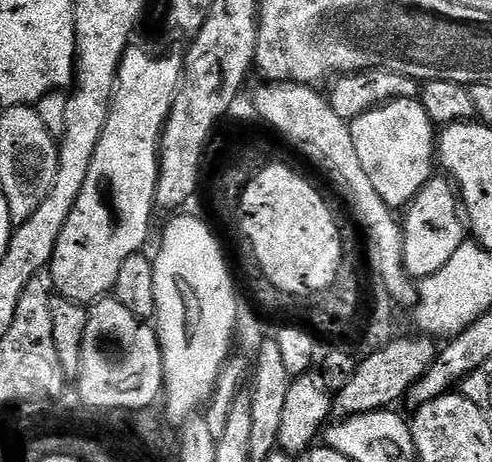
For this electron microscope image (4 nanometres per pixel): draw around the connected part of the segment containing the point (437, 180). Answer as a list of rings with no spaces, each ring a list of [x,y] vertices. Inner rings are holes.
[[[434,175],[429,178],[429,182],[414,195],[408,205],[404,206],[405,218],[401,217],[399,221],[401,266],[414,279],[435,275],[435,271],[439,271],[439,267],[445,266],[447,259],[451,259],[451,255],[455,255],[455,251],[459,251],[459,247],[466,244],[467,241],[467,225],[459,212],[458,194],[455,192],[454,186],[444,176],[441,176],[442,178],[440,176]]]

